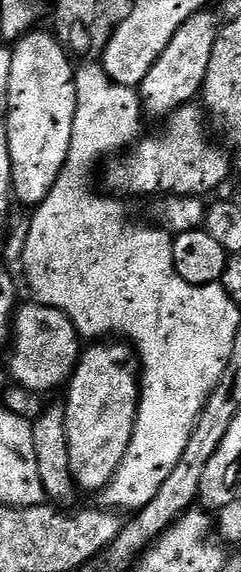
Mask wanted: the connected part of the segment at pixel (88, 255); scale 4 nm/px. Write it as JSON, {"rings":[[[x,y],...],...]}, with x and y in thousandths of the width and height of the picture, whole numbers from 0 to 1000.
{"rings":[[[353,108],[340,110],[353,112],[340,119],[332,114],[315,121],[320,191],[286,274],[212,339],[141,369],[154,372],[120,392],[87,455],[104,460],[104,490],[137,509],[133,523],[149,530],[270,549],[340,591],[498,591],[564,614],[577,631],[568,743],[527,780],[527,794],[469,830],[469,841],[432,855],[427,867],[452,879],[440,883],[473,890],[573,892],[610,886],[660,864],[676,843],[689,843],[726,815],[743,813],[834,719],[867,692],[900,684],[917,659],[900,654],[900,622],[867,622],[867,629],[834,629],[834,636],[817,636],[817,629],[784,629],[784,622],[751,615],[751,608],[768,608],[751,594],[784,594],[784,580],[801,580],[801,559],[817,559],[817,552],[801,552],[801,538],[784,538],[801,510],[751,497],[759,484],[734,490],[743,477],[718,483],[722,414],[668,395],[581,399],[577,393],[548,392],[519,385],[519,371],[485,351],[498,348],[386,336],[386,292],[402,280],[432,273],[465,274],[564,252],[589,236],[585,203],[593,205],[581,166],[556,156],[477,145],[415,110],[386,110],[402,108]]]}

